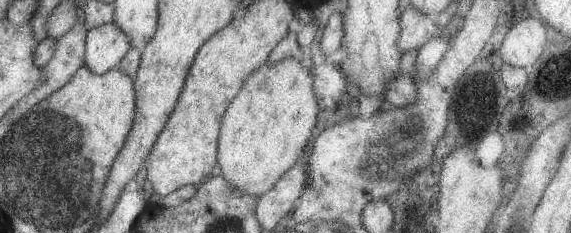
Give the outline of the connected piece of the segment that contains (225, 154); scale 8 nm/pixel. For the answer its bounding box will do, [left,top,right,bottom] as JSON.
[218,57,318,197]

